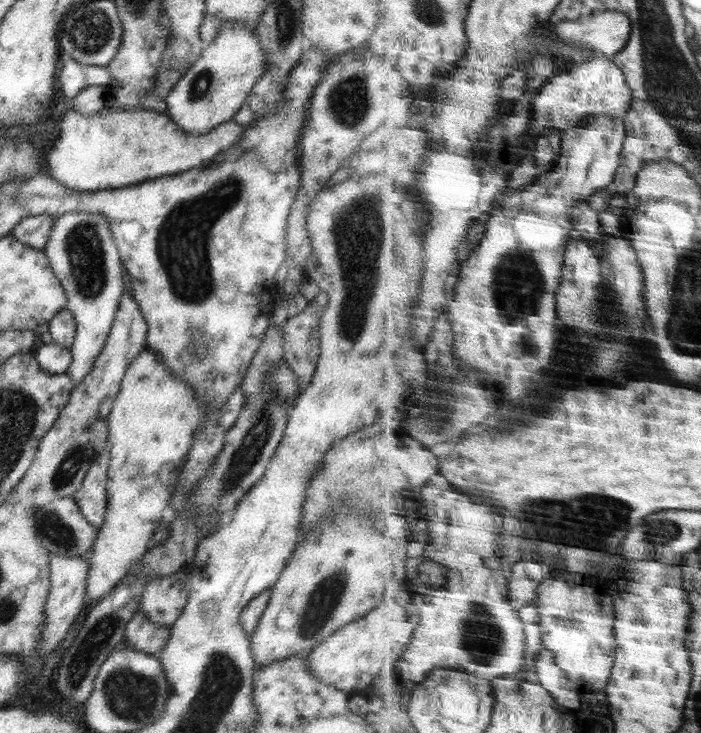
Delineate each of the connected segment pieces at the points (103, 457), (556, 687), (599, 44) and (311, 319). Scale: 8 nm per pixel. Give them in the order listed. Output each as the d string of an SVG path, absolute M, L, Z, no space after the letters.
M108 448L93 461L92 467L88 469L82 488L74 493L74 499L84 515L84 518L96 528L101 527L105 521L107 511L107 468L110 462Z
M545 648L542 651L532 680L547 688L563 708L580 710L583 706L583 691L569 677L568 671L557 665L553 650Z
M610 10L590 11L580 19L561 21L553 28L569 46L591 48L614 58L630 42L634 25L628 14Z
M320 290L302 312L289 317L284 326L279 327L285 350L283 358L297 376L302 391L317 370L321 341L318 337L319 318L327 308L327 302L327 294Z

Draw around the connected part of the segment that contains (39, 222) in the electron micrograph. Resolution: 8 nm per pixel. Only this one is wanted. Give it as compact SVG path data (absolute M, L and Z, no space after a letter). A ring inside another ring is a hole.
M50 215L28 216L18 223L11 235L22 244L30 245L32 248L43 249L50 236L51 226L56 216Z

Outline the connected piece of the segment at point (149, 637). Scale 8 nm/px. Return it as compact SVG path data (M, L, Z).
M136 611L126 623L123 644L137 650L158 656L170 638L171 627L161 627L149 621L144 613Z

